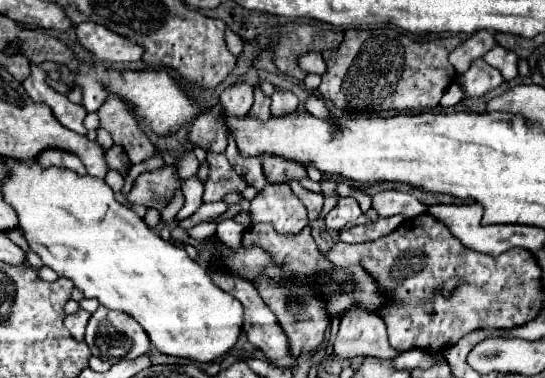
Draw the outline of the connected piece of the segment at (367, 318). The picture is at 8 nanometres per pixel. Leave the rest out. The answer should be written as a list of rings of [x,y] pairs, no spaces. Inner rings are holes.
[[[353,308],[341,316],[339,332],[333,340],[333,356],[339,360],[353,360],[357,356],[397,358],[399,350],[389,344],[387,326],[377,314]]]

